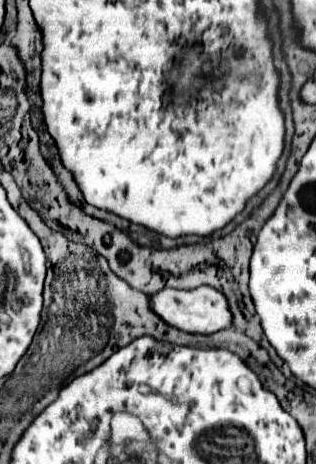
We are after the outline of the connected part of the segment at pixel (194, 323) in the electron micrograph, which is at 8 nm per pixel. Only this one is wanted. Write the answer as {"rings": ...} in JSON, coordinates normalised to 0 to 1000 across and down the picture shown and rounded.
{"rings":[[[620,619],[601,627],[570,623],[513,623],[481,636],[468,636],[475,666],[538,705],[576,709],[589,718],[627,718],[627,722],[665,722],[696,709],[715,709],[734,700],[734,679],[722,675],[722,657],[709,653],[709,636],[671,619]]]}

